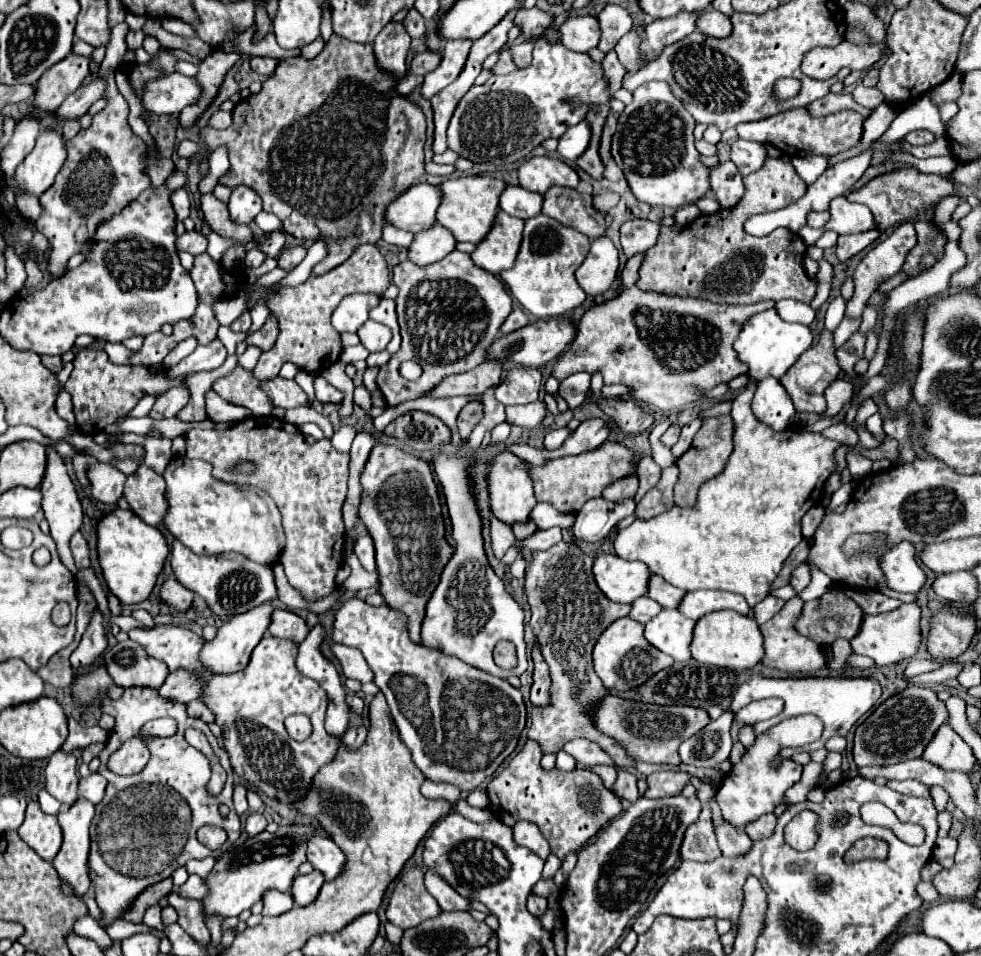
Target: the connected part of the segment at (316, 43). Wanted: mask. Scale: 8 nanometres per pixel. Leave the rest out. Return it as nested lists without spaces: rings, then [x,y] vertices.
[[[321,36],[315,38],[311,44],[307,44],[307,46],[301,48],[301,56],[303,56],[303,58],[315,58],[315,56],[323,50],[323,44],[325,44],[325,42],[323,42]]]

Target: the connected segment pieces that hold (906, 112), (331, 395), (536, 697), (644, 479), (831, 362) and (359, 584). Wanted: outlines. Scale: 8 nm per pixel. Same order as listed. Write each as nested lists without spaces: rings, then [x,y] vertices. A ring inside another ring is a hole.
[[[923,94],[911,106],[903,108],[897,114],[897,118],[891,122],[891,126],[887,128],[881,140],[895,142],[895,140],[901,140],[907,132],[919,130],[919,128],[931,130],[937,138],[943,134],[943,124],[941,124],[937,106],[931,102],[931,94]]]
[[[317,376],[315,382],[313,382],[313,386],[315,386],[315,396],[317,396],[317,400],[321,404],[327,404],[327,402],[339,404],[343,400],[343,394],[339,390],[335,390],[323,376]]]
[[[539,644],[533,646],[533,662],[535,662],[535,672],[533,672],[533,686],[531,686],[531,702],[533,706],[549,706],[551,702],[551,676],[549,676],[549,666],[539,650]]]
[[[641,456],[639,458],[639,462],[637,462],[637,476],[639,476],[639,490],[637,490],[637,494],[635,494],[635,500],[641,500],[643,498],[643,494],[647,492],[647,490],[651,490],[657,482],[659,482],[659,478],[661,478],[661,468],[653,462],[653,458],[651,456]]]
[[[823,330],[817,344],[813,344],[801,358],[789,368],[789,374],[780,378],[780,383],[787,390],[787,394],[793,400],[793,406],[797,406],[797,412],[817,412],[821,414],[825,410],[825,388],[839,376],[841,366],[835,356],[835,346],[833,346],[833,334],[829,330]]]
[[[354,551],[349,556],[347,564],[351,566],[351,576],[343,582],[343,588],[347,592],[357,592],[363,588],[379,588],[379,572],[367,572],[361,566],[361,562]]]

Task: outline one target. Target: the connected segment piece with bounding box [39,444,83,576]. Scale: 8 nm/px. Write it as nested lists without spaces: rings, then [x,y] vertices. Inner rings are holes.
[[[47,444],[47,466],[45,466],[45,476],[39,484],[39,490],[43,494],[43,500],[41,500],[41,508],[43,508],[43,514],[49,522],[49,528],[51,528],[51,538],[55,540],[57,544],[57,552],[59,552],[59,558],[63,562],[63,566],[73,574],[77,576],[77,568],[75,568],[75,562],[73,562],[73,554],[71,554],[71,548],[69,548],[69,540],[71,536],[79,530],[81,526],[81,518],[83,518],[83,512],[81,512],[81,502],[77,498],[77,492],[75,492],[75,486],[67,474],[67,468],[65,468],[65,462],[63,458],[59,456],[59,452]]]

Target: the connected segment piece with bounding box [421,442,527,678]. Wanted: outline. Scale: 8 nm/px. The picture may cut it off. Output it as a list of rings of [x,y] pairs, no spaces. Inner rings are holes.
[[[451,442],[439,448],[435,458],[435,474],[439,484],[443,486],[443,494],[449,506],[451,518],[451,536],[455,540],[455,554],[449,560],[441,574],[441,582],[429,600],[425,620],[421,626],[421,642],[425,646],[439,648],[445,654],[453,654],[463,662],[477,666],[493,676],[521,676],[527,670],[525,658],[525,640],[523,640],[523,610],[521,606],[507,594],[503,582],[495,576],[487,558],[483,554],[483,538],[481,538],[481,520],[475,508],[475,502],[469,492],[467,466],[473,464],[473,454],[467,448],[467,442],[457,450]],[[499,640],[513,642],[517,648],[517,666],[511,670],[503,670],[493,662],[493,648]]]

